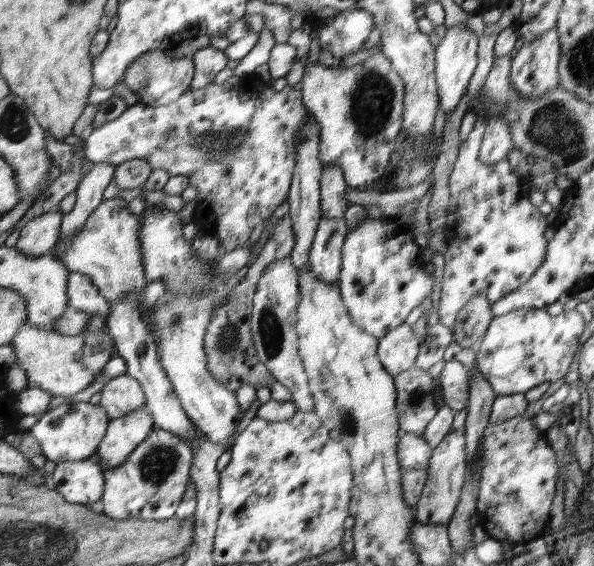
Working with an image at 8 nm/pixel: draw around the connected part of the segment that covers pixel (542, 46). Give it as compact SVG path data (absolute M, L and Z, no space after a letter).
M556 28L548 33L532 40L532 43L524 43L517 52L516 57L511 58L510 85L518 94L525 94L528 99L538 99L544 94L559 87L558 62L561 61L561 36Z

